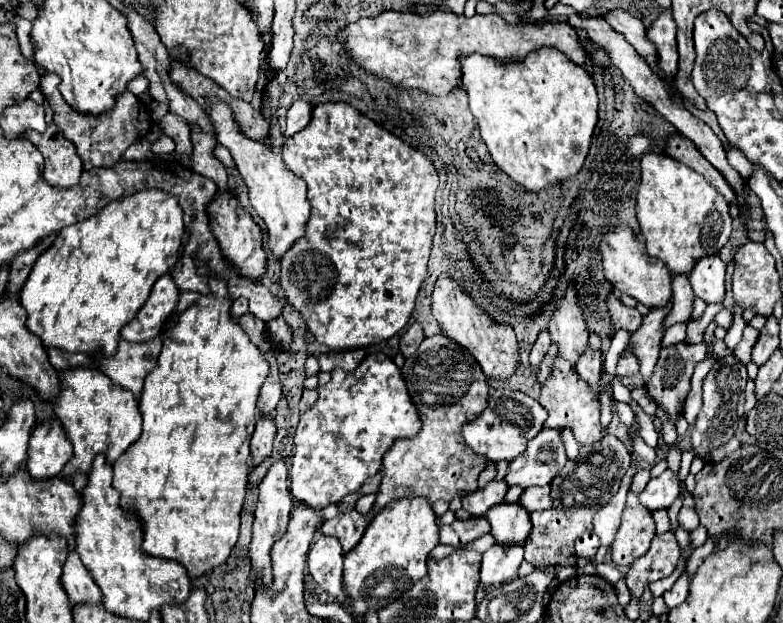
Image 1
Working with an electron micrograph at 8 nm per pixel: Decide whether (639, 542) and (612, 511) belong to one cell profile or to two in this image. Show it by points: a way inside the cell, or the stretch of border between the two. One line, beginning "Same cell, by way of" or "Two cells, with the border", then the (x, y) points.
Two cells, with the border (611, 546), (621, 523), (632, 479), (639, 471)

